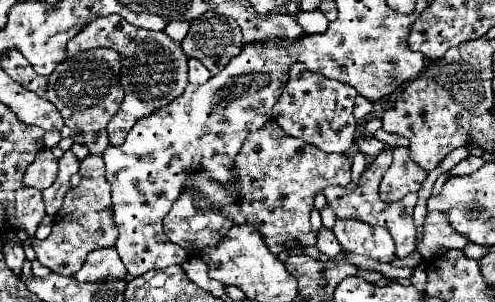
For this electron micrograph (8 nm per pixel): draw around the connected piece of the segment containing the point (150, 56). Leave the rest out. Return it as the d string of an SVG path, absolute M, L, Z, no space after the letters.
M105 16L105 18L95 18L91 24L87 24L69 44L67 44L67 58L71 56L77 56L85 50L91 50L91 48L111 48L111 50L117 50L123 60L121 60L121 86L125 90L125 102L121 104L119 112L115 114L115 118L111 118L109 126L107 126L107 134L109 134L109 144L111 146L119 146L123 140L125 140L125 134L129 134L129 130L133 128L133 124L141 118L147 118L149 114L155 114L157 110L165 108L169 102L173 102L173 98L179 98L187 86L187 56L185 52L181 50L179 42L173 42L165 32L153 32L153 30L145 30L145 28L137 28L137 26L131 26L127 20L123 20L121 16Z

